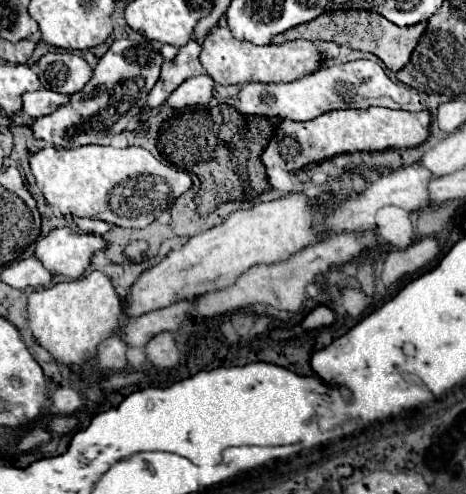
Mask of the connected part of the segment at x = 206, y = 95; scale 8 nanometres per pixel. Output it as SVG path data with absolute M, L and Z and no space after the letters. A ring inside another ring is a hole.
M207 75L191 77L183 81L179 89L175 89L175 93L171 93L171 97L167 99L167 105L171 109L183 109L191 105L209 105L213 97L213 85L215 83Z

